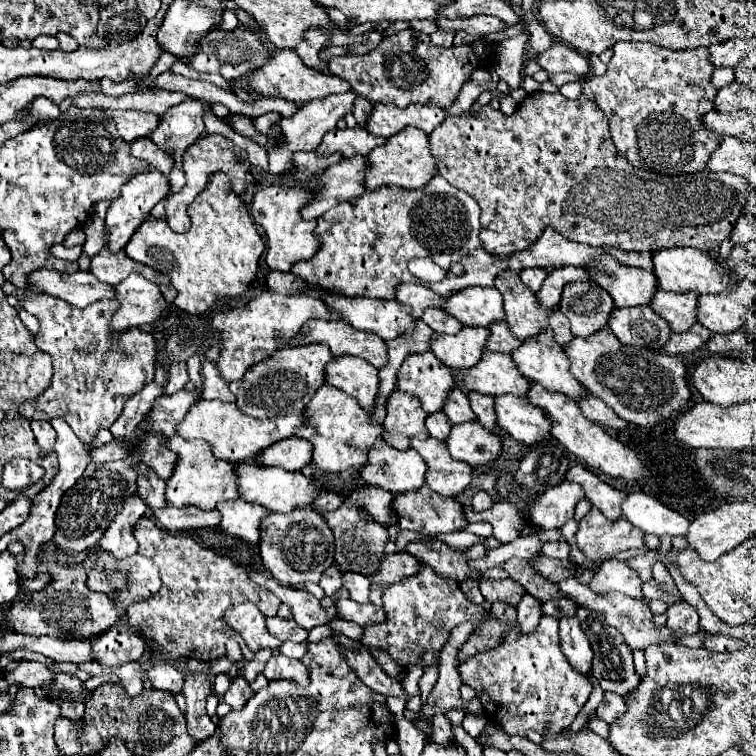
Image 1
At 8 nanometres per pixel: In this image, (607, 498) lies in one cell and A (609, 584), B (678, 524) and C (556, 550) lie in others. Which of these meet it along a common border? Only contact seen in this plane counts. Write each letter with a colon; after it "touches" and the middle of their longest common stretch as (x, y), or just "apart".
A: apart
B: touches (621, 506)
C: apart

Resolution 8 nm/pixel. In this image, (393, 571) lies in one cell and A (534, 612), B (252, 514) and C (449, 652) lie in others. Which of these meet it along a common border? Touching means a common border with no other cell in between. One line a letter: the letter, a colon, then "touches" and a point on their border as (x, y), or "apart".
A: apart
B: apart
C: apart

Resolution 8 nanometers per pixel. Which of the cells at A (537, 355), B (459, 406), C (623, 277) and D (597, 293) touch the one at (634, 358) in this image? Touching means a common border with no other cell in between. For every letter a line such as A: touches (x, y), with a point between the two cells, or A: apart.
A: touches (571, 372)
B: apart
C: apart
D: touches (592, 334)

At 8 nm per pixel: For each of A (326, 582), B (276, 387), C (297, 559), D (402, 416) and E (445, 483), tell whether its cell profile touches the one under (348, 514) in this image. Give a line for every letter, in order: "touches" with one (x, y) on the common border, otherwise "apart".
A: touches (338, 567)
B: apart
C: touches (333, 536)
D: apart
E: apart

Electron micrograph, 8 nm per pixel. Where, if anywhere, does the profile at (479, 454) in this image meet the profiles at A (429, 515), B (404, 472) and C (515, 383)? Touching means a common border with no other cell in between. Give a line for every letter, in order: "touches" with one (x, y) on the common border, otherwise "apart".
A: apart
B: apart
C: apart

